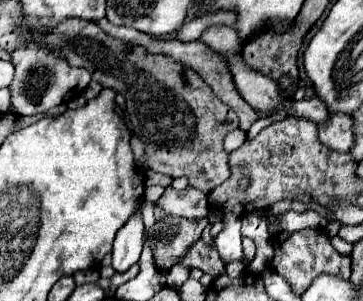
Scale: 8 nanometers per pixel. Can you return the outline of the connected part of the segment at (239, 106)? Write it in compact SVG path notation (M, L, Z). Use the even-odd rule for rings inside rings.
M102 18L102 20L98 20L96 22L106 34L110 34L110 36L114 36L114 38L120 38L120 40L126 40L126 42L134 42L134 44L142 44L148 52L162 52L162 54L168 54L168 56L172 56L174 60L178 60L178 62L182 62L182 64L186 64L186 66L190 66L190 68L194 68L194 72L198 72L202 78L204 78L204 82L214 90L214 94L226 104L226 106L230 106L236 114L238 114L238 120L240 120L240 128L244 130L244 132L248 132L248 128L252 126L252 122L256 120L256 116L254 116L254 108L238 94L238 90L236 90L236 86L234 86L234 80L232 80L232 72L230 72L230 66L228 66L228 58L224 56L224 54L220 54L220 52L216 52L216 50L212 50L212 48L208 48L206 44L202 44L200 40L194 40L194 42L178 42L178 40L154 40L152 36L146 36L144 32L138 32L136 28L126 28L126 26L114 26L114 24L110 24L106 18Z

